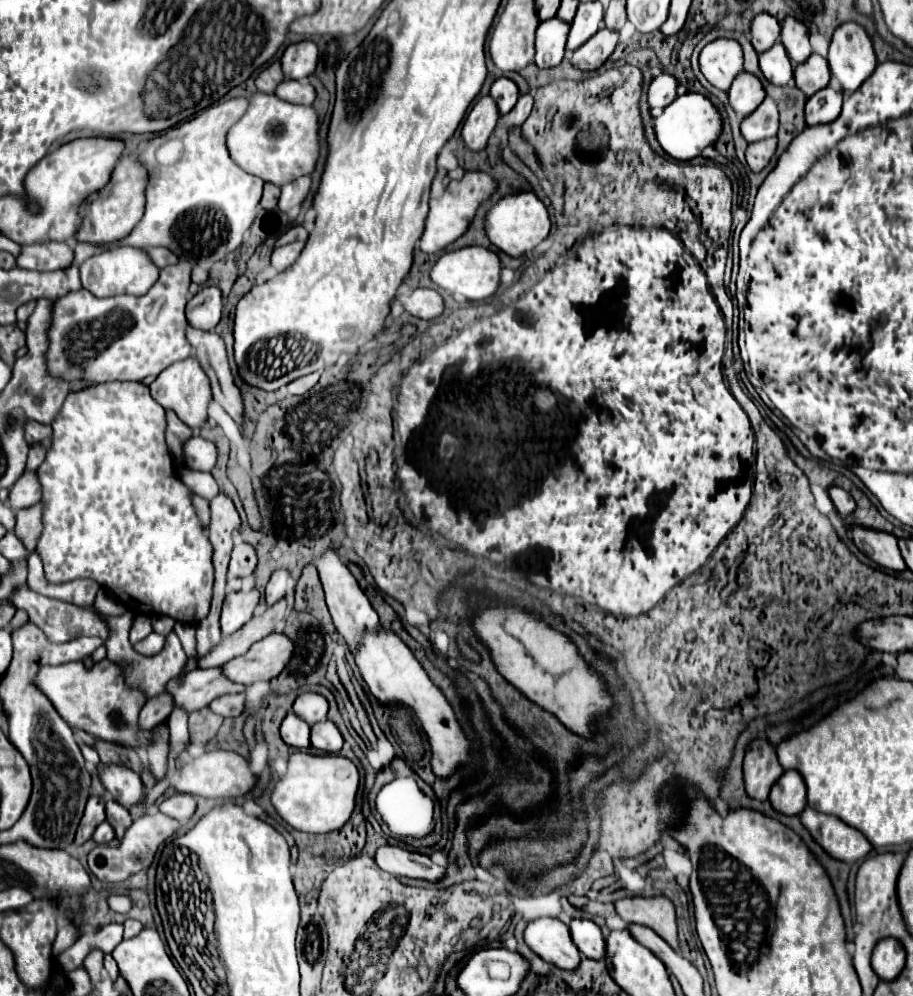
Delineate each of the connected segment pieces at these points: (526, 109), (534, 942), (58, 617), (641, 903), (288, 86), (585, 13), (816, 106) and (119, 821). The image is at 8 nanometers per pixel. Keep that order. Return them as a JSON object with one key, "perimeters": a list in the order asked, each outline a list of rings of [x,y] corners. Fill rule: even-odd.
{"perimeters":[[[[532,92],[522,94],[520,100],[518,100],[518,104],[516,104],[516,106],[512,108],[512,112],[506,116],[508,124],[510,124],[510,126],[522,124],[522,122],[526,120],[526,116],[532,112],[532,106],[534,106],[534,94],[532,94]]],[[[536,918],[524,932],[526,944],[546,962],[562,968],[576,970],[580,966],[580,950],[576,948],[568,924],[556,918]]],[[[22,584],[18,586],[10,596],[8,600],[16,606],[16,608],[24,608],[30,616],[32,622],[36,622],[48,636],[50,642],[54,644],[62,644],[62,642],[70,642],[74,638],[80,638],[80,636],[100,636],[102,640],[108,638],[108,624],[104,624],[104,620],[100,620],[100,616],[96,612],[92,612],[90,608],[78,608],[78,606],[72,606],[72,604],[64,604],[60,600],[50,600],[38,592],[32,592],[28,588],[28,584]]],[[[632,896],[614,902],[618,916],[624,922],[636,922],[650,926],[658,936],[662,936],[674,950],[678,948],[678,924],[674,904],[666,896]]],[[[284,80],[276,88],[276,96],[290,102],[290,104],[312,104],[316,100],[316,90],[310,82]]],[[[582,2],[572,20],[572,30],[568,34],[566,50],[574,52],[586,40],[590,40],[592,34],[596,34],[602,26],[602,14],[604,14],[604,10],[602,10],[600,2]]],[[[832,86],[822,88],[806,102],[806,124],[826,124],[840,116],[844,92],[834,90]]],[[[108,798],[108,800],[106,800],[106,816],[108,816],[106,820],[112,824],[112,828],[114,828],[114,832],[116,832],[116,838],[122,840],[126,828],[132,826],[130,812],[128,812],[124,806],[120,806],[118,802],[114,802],[112,798]]]]}

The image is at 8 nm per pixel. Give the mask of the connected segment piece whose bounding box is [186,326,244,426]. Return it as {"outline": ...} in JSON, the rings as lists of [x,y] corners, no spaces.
{"outline":[[[188,326],[188,342],[194,348],[194,354],[210,378],[214,400],[236,420],[238,426],[244,422],[244,400],[242,390],[234,382],[234,374],[228,364],[226,344],[216,332],[200,332]]]}

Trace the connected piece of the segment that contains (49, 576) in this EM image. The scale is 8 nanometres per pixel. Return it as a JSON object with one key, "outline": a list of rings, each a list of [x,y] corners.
{"outline":[[[110,382],[92,386],[80,392],[70,392],[60,414],[52,422],[54,438],[52,446],[48,448],[44,464],[38,468],[38,476],[42,482],[42,502],[44,502],[44,532],[38,540],[38,554],[44,562],[44,574],[48,582],[60,584],[70,582],[76,578],[92,578],[100,586],[110,588],[122,604],[132,608],[132,612],[138,614],[166,614],[178,622],[186,622],[190,626],[196,626],[204,614],[208,614],[210,602],[212,602],[212,586],[214,586],[214,568],[212,568],[212,544],[208,538],[204,538],[200,520],[194,512],[190,490],[184,482],[172,474],[172,460],[164,442],[164,430],[166,430],[166,418],[164,408],[150,396],[150,390],[146,384],[140,382]]]}

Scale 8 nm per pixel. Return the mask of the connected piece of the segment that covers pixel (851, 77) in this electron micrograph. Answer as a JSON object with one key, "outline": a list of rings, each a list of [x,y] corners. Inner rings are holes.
{"outline":[[[844,22],[836,28],[830,42],[828,64],[846,94],[854,92],[874,72],[876,54],[872,40],[860,24]]]}

